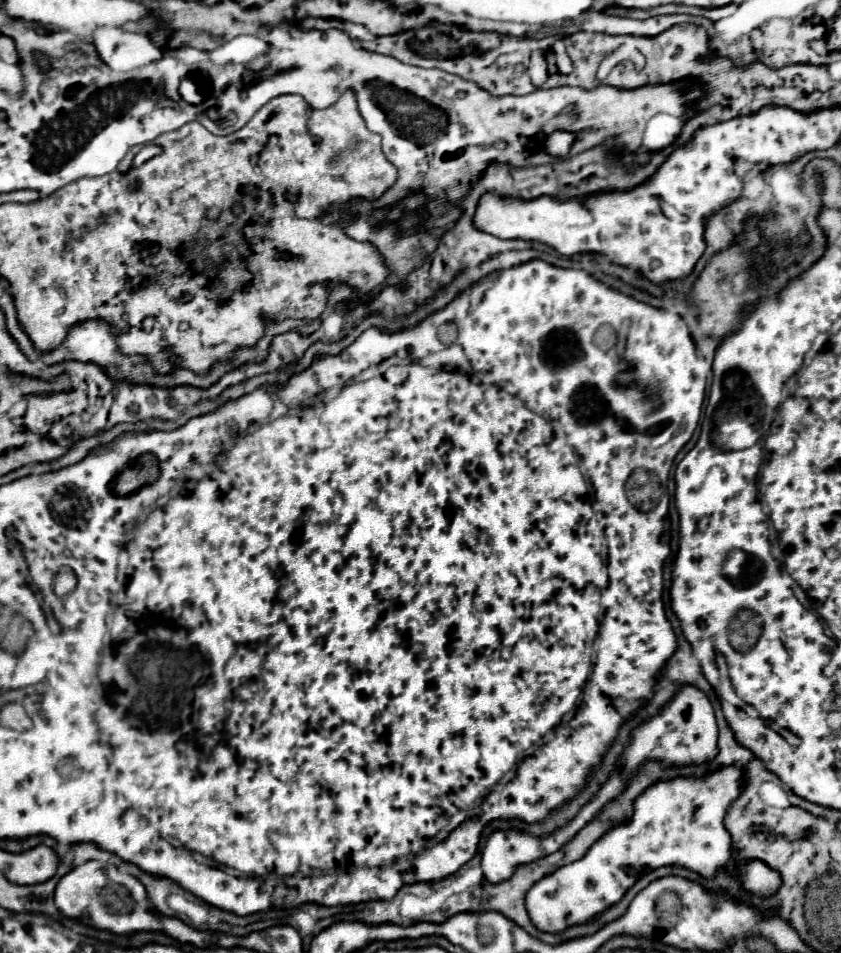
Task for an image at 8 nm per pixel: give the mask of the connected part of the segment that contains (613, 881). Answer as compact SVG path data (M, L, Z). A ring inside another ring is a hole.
M726 766L718 772L712 772L704 778L674 778L670 782L658 782L648 788L634 802L634 816L630 822L624 822L610 832L606 832L582 860L558 868L554 874L536 882L526 894L526 910L540 932L558 934L570 926L590 922L596 914L618 904L622 896L636 884L644 874L660 866L682 866L702 878L714 878L720 870L734 868L734 850L730 832L724 826L724 814L734 798L742 792L742 770L738 766Z

